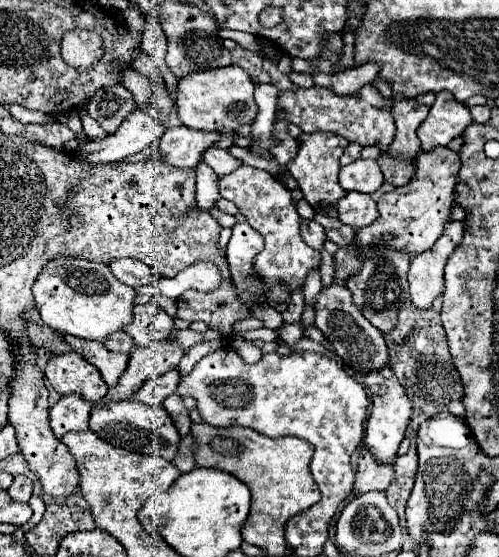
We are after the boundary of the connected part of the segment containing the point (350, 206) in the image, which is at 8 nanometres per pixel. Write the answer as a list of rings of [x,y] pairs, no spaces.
[[[348,192],[338,202],[338,218],[354,228],[364,228],[378,218],[376,200],[362,192]]]

